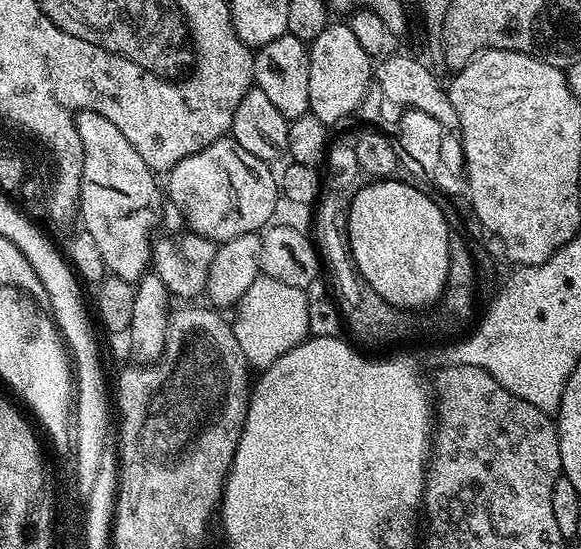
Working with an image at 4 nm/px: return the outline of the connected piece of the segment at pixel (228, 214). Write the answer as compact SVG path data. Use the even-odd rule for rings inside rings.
M233 137L217 138L212 145L173 166L168 171L167 178L170 179L164 182L164 190L169 201L178 206L185 218L185 225L193 233L221 244L245 234L258 234L271 221L269 218L274 214L274 205L280 202L280 182L270 168L269 161L258 159L242 148Z

